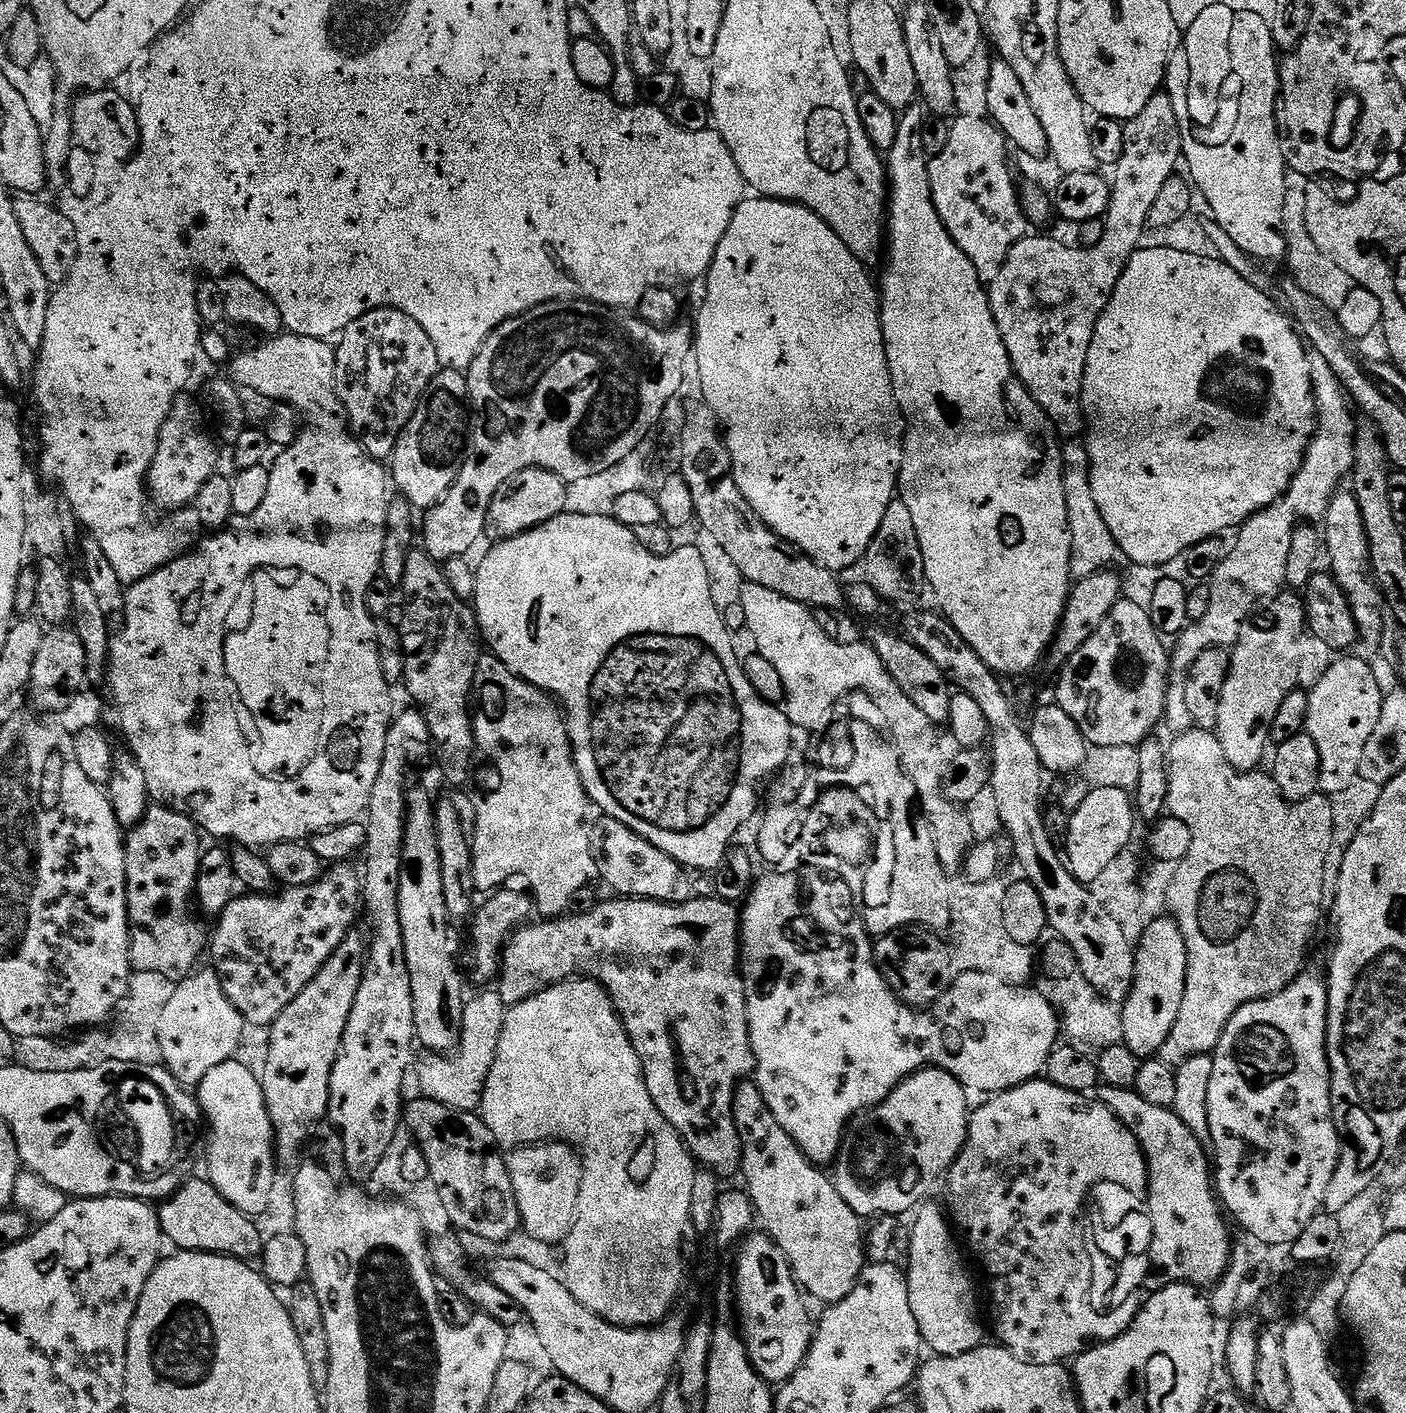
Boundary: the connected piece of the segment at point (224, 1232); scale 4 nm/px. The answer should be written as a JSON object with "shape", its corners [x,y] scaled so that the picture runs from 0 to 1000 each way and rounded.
{"shape":[[[143,834],[143,835],[137,835],[134,834],[133,837],[134,838],[131,838],[128,841],[126,842],[125,846],[122,846],[119,850],[117,851],[117,853],[113,853],[112,860],[114,861],[114,870],[117,878],[119,878],[123,880],[123,884],[129,885],[129,886],[148,886],[151,889],[166,889],[169,890],[179,890],[176,889],[184,890],[186,886],[186,875],[185,876],[185,872],[181,869],[180,864],[177,863],[177,861],[174,861],[174,858],[170,858],[169,856],[166,855],[164,852],[162,851],[161,849],[159,849],[159,846],[156,846],[156,844],[154,843],[153,841],[151,840],[150,837],[147,834]]]}

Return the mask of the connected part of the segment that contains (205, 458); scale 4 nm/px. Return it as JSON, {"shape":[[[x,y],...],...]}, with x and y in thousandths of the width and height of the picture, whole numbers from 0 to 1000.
{"shape":[[[129,279],[122,286],[121,293],[114,305],[112,318],[104,340],[107,353],[119,360],[117,361],[130,361],[139,357],[144,343],[149,341],[156,331],[154,314],[147,309],[149,301],[142,299],[140,284],[133,283],[132,281],[133,280]]]}

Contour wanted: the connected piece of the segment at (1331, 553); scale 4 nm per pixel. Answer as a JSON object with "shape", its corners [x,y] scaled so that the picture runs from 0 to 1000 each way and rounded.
{"shape":[[[953,345],[946,353],[946,356],[940,366],[942,374],[940,375],[940,382],[942,389],[947,398],[947,406],[948,408],[954,412],[956,418],[958,419],[957,423],[961,427],[962,437],[964,437],[965,448],[973,456],[979,455],[983,450],[984,446],[984,439],[981,433],[982,422],[978,414],[974,411],[970,412],[969,410],[973,406],[974,398],[974,386],[970,374],[969,362],[966,358],[965,352],[961,346]]]}

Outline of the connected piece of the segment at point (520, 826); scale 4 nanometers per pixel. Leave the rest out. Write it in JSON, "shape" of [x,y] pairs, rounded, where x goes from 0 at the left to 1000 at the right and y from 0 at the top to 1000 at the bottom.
{"shape":[[[349,463],[342,464],[339,470],[339,476],[336,481],[335,492],[337,493],[337,520],[339,522],[338,534],[340,536],[341,547],[339,549],[339,555],[341,557],[341,567],[339,569],[339,590],[334,592],[336,602],[336,624],[339,629],[353,628],[358,623],[363,620],[373,620],[378,625],[378,631],[381,633],[381,640],[390,650],[399,648],[398,643],[408,638],[410,631],[419,625],[420,620],[425,619],[424,607],[422,605],[422,587],[425,582],[425,573],[419,565],[415,554],[410,544],[410,539],[407,534],[407,524],[404,523],[404,514],[396,496],[390,490],[385,490],[375,481],[370,481],[363,476],[358,469]]]}

